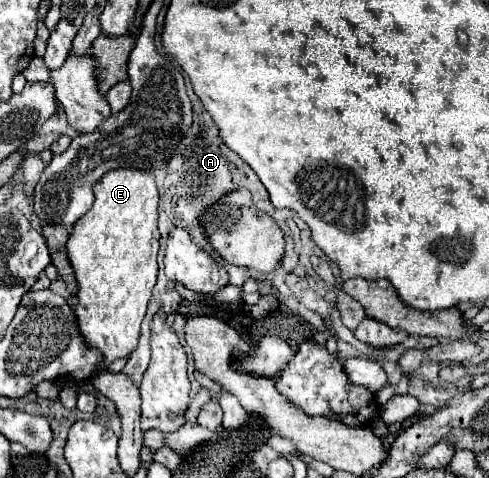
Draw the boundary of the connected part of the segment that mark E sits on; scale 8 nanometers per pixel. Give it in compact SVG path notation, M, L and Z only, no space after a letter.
M122 170L108 172L104 178L94 186L94 204L92 208L74 224L68 238L68 258L74 268L76 276L76 304L72 304L72 310L78 320L78 330L86 342L86 346L100 350L104 362L98 366L96 372L106 370L114 360L128 358L138 348L140 338L140 324L146 314L146 306L152 294L152 288L156 284L158 274L158 240L160 232L156 226L156 206L158 206L158 190L154 184L154 176L150 172L140 170Z

